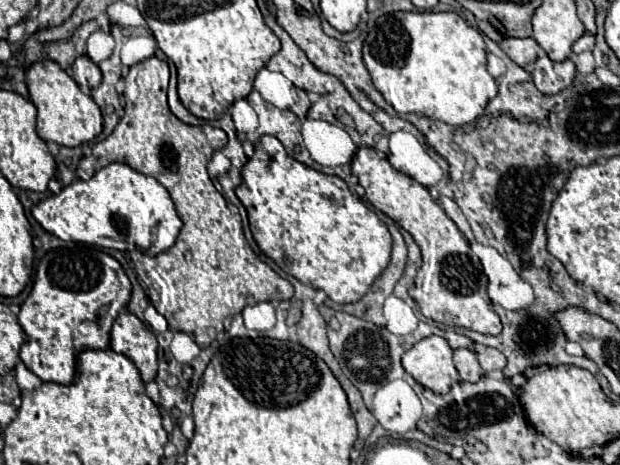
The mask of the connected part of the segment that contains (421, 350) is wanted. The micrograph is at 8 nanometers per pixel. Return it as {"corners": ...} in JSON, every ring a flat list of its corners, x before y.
{"corners":[[441,336,423,338,407,350,403,354,403,368,435,394,447,394,451,384,459,380,453,366,453,350]]}

